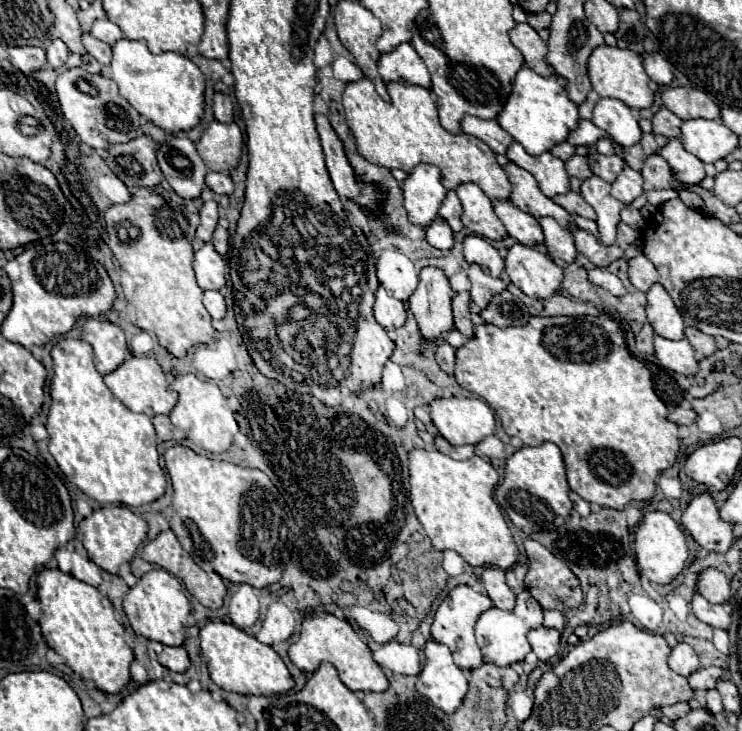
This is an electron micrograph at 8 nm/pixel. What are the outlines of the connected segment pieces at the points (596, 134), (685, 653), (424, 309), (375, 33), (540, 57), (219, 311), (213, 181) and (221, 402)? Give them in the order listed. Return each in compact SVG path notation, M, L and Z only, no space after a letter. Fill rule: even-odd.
M582 119L580 125L568 135L568 143L570 145L594 145L600 137L606 137L612 141L612 137L608 137L608 133L604 133L604 129L596 127L592 121Z
M678 641L678 645L672 649L668 663L682 677L690 677L696 669L700 669L700 661L696 657L696 651L684 641Z
M432 266L421 270L420 283L408 299L408 309L418 323L422 339L434 341L454 329L452 295L454 291L444 271Z
M340 1L336 5L336 11L334 11L334 19L336 19L336 29L338 29L338 37L342 41L342 45L354 55L356 59L356 65L362 69L362 73L372 79L376 91L380 93L380 97L384 101L390 101L388 97L388 91L386 91L386 83L382 81L380 73L378 73L378 59L380 59L380 51L376 49L376 39L380 37L380 33L384 31L382 29L382 23L366 9L362 7L358 1Z
M528 23L516 25L510 31L510 41L524 55L526 67L530 67L532 71L536 71L544 77L548 77L552 73L552 67L546 63L548 45L546 45L546 41L542 41L542 37Z
M204 291L204 307L212 319L222 319L226 315L226 301L220 291Z
M210 171L206 175L206 185L218 193L218 195L232 195L234 193L234 185L232 185L232 179L226 175L226 173L216 173L216 171Z
M180 375L170 383L170 389L178 393L178 403L174 407L174 411L170 413L170 421L186 431L188 439L198 445L200 449L208 451L208 453L224 453L232 441L234 435L238 433L238 423L230 411L230 407L226 405L224 395L220 393L218 385L200 379L198 375Z

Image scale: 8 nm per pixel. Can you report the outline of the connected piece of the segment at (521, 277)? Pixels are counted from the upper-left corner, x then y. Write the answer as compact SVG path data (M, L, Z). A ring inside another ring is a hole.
M512 245L506 257L510 281L528 297L548 299L560 291L562 269L544 253L528 245Z

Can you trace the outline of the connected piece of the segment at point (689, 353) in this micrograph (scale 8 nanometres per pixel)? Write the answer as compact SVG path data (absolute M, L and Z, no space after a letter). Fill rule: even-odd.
M660 335L654 337L654 349L656 357L662 363L662 367L680 373L680 375L696 375L698 373L698 357L688 343L688 339L682 341L670 341Z

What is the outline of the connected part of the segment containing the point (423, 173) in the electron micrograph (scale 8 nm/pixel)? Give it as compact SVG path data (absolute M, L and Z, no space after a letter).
M416 165L402 185L404 207L412 223L428 227L438 217L438 207L446 197L440 169L434 165Z

